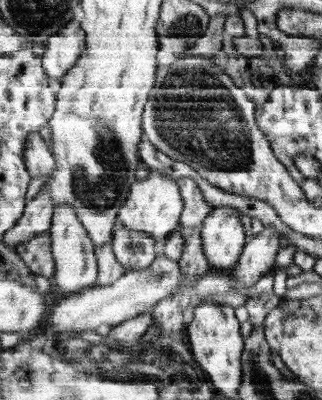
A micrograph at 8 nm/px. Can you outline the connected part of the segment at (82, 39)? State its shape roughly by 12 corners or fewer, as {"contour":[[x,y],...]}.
{"contour":[[71,21],[53,35],[45,71],[59,81],[81,61],[87,49],[83,23]]}

